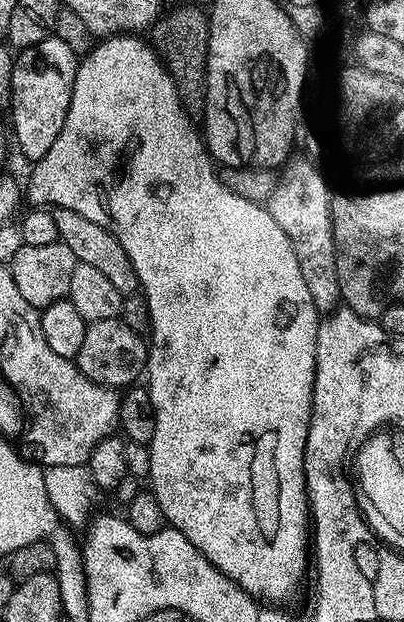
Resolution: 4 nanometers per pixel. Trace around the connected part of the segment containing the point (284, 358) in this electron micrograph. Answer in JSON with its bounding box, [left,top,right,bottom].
[29,33,319,600]

